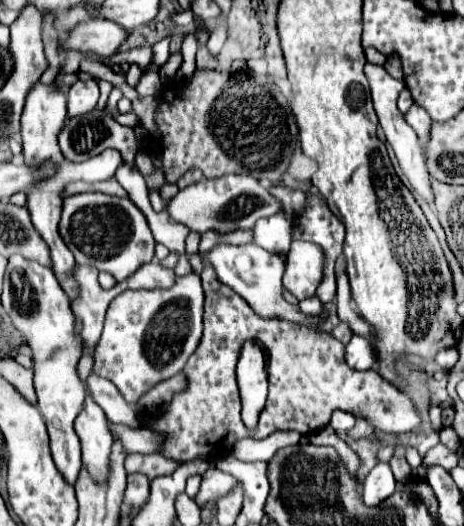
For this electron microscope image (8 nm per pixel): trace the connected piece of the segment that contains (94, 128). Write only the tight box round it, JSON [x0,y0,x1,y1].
[58,108,138,164]

